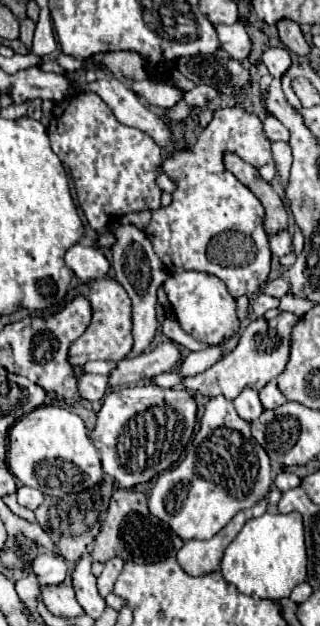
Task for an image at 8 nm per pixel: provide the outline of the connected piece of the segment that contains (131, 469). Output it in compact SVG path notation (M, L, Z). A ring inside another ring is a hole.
M141 385L141 387L127 387L127 389L115 389L105 395L103 407L97 413L97 427L89 433L91 443L97 447L101 455L103 473L113 477L121 487L135 487L137 483L145 483L157 473L169 469L177 463L177 459L183 455L187 443L193 439L193 427L195 427L195 415L197 405L193 397L181 389L161 389L155 385Z

